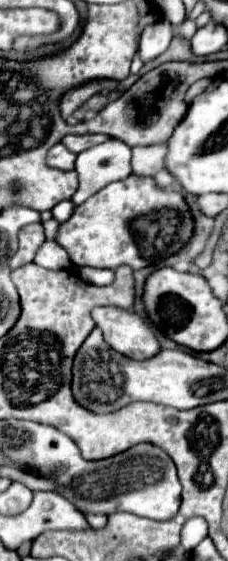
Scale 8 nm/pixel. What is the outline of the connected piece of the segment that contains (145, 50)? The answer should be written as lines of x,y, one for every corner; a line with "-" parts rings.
160,19
156,25
150,25
144,29
144,35
140,39
140,59
142,63
148,63
162,55
172,41
172,27
168,19

